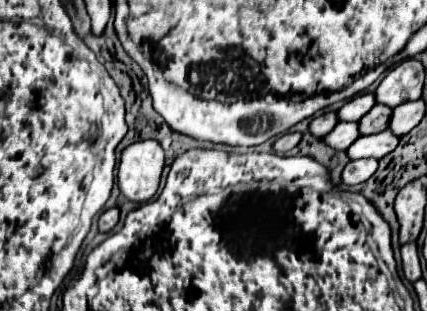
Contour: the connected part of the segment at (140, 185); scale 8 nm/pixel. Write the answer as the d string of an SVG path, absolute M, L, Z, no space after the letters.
M142 140L124 148L118 164L118 186L132 202L148 202L164 168L164 150L156 140Z

